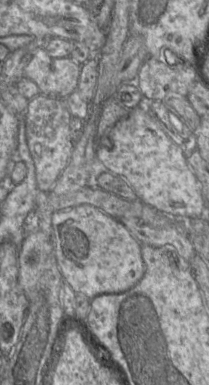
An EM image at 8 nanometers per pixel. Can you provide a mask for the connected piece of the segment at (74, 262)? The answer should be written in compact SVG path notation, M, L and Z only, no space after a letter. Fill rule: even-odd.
M79 205L62 211L55 211L52 214L52 242L54 245L54 253L60 272L63 276L63 280L67 282L76 293L82 293L91 300L94 297L102 294L119 294L126 292L133 288L144 276L145 263L142 258L141 243L129 232L129 230L119 220L107 215L106 213L94 206Z

